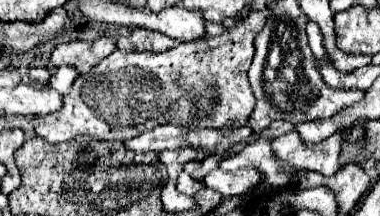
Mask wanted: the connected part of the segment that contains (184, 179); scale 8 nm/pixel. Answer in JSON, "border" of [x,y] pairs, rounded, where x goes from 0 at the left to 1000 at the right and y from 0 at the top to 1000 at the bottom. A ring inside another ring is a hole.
{"border":[[[479,792],[468,810],[468,838],[463,838],[463,875],[479,894],[479,903],[511,903],[521,894],[526,875],[537,875],[537,847],[526,838],[511,838],[489,792]]]}

